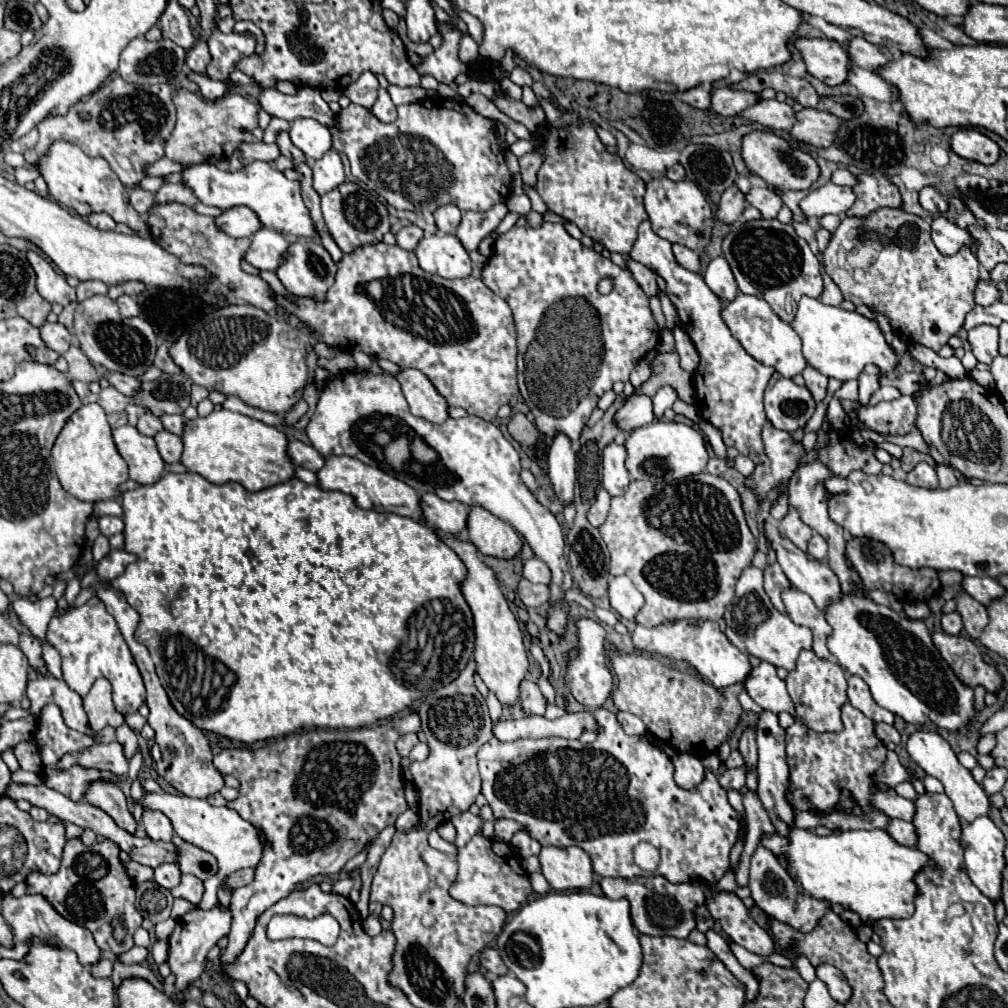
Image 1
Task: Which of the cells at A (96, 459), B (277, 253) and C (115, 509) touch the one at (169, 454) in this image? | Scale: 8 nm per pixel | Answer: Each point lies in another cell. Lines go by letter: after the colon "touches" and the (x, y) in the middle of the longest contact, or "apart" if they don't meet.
A: apart
B: apart
C: apart

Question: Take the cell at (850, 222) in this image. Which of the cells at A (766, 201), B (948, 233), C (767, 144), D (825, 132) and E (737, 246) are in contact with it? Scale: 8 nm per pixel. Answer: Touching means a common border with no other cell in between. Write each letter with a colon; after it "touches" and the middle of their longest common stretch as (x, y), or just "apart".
A: apart
B: touches (938, 249)
C: apart
D: apart
E: touches (821, 262)

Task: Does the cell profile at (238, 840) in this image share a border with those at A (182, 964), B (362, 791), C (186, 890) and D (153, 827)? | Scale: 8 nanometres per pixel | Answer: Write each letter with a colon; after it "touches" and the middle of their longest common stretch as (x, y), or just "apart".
A: touches (207, 908)
B: touches (256, 826)
C: touches (202, 893)
D: touches (164, 814)

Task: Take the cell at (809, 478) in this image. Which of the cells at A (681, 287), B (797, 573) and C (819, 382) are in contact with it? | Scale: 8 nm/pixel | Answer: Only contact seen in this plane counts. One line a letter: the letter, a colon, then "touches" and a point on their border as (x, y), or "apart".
A: touches (791, 476)
B: touches (836, 576)
C: apart

